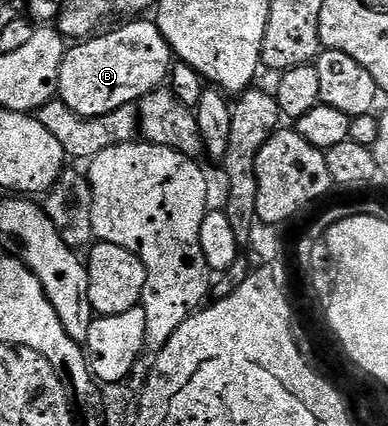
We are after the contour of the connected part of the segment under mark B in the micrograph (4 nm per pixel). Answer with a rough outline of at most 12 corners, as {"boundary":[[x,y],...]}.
{"boundary":[[137,17],[70,46],[57,95],[90,119],[136,104],[175,56]]}

